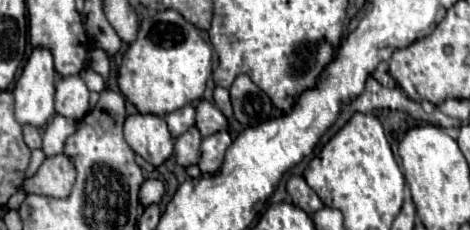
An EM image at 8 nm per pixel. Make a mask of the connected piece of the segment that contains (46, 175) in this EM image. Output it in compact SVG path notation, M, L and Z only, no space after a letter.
M58 154L46 158L38 172L24 182L24 190L28 194L44 194L52 198L68 198L74 186L76 170L72 158L66 154Z

